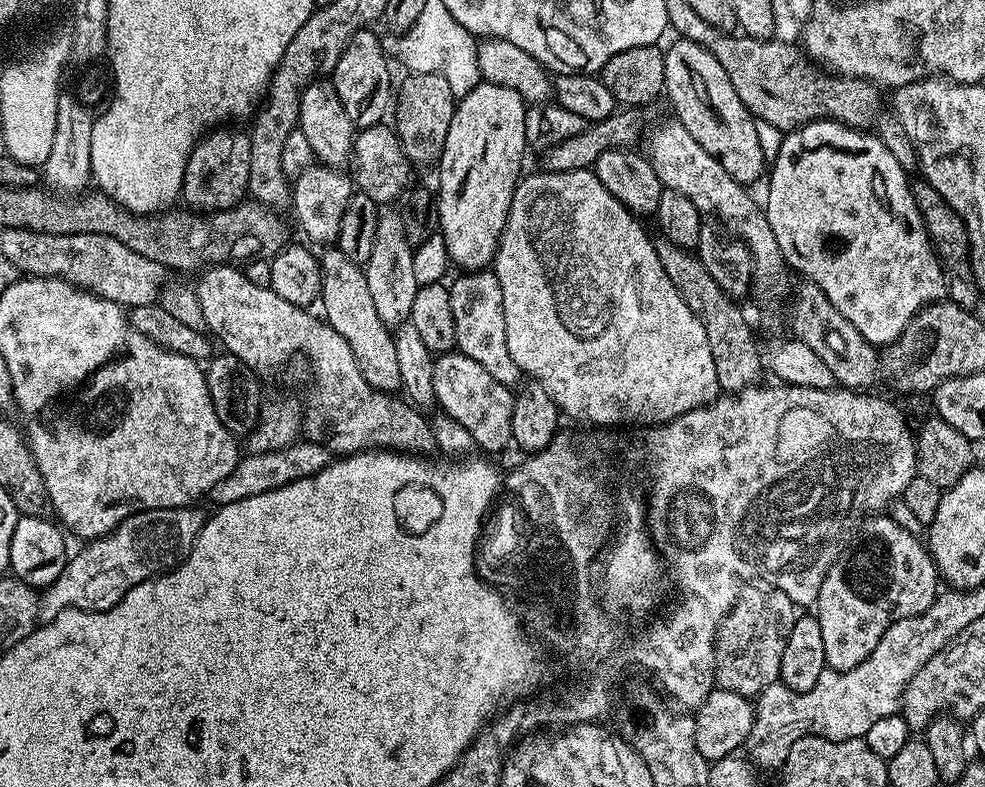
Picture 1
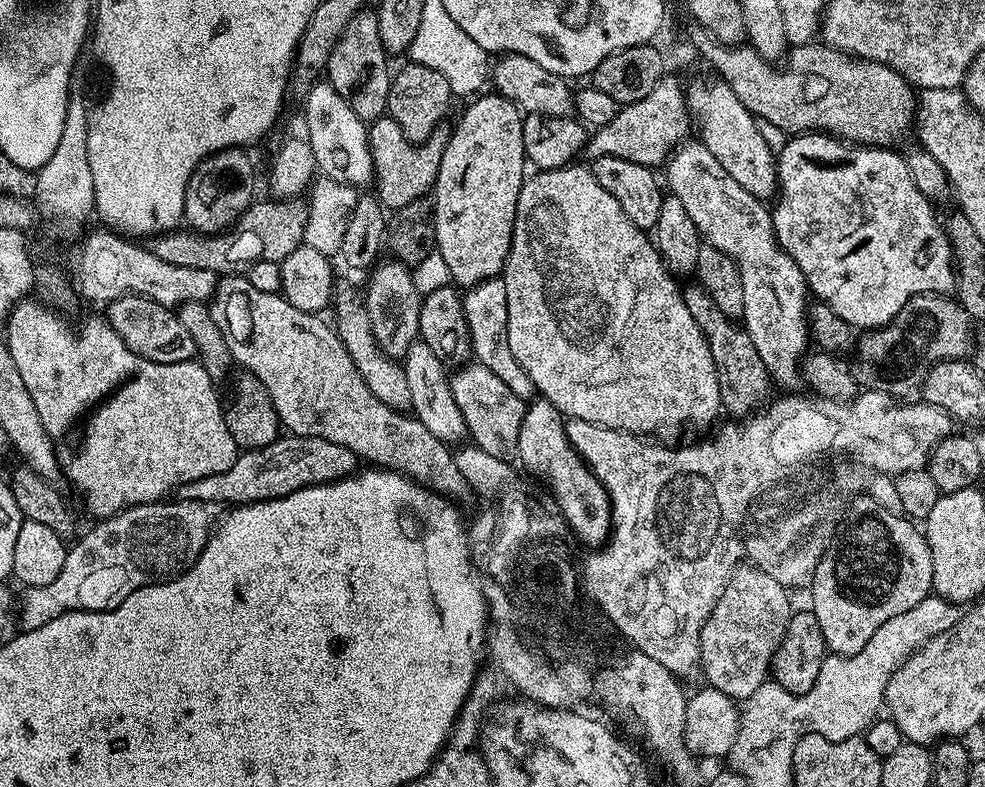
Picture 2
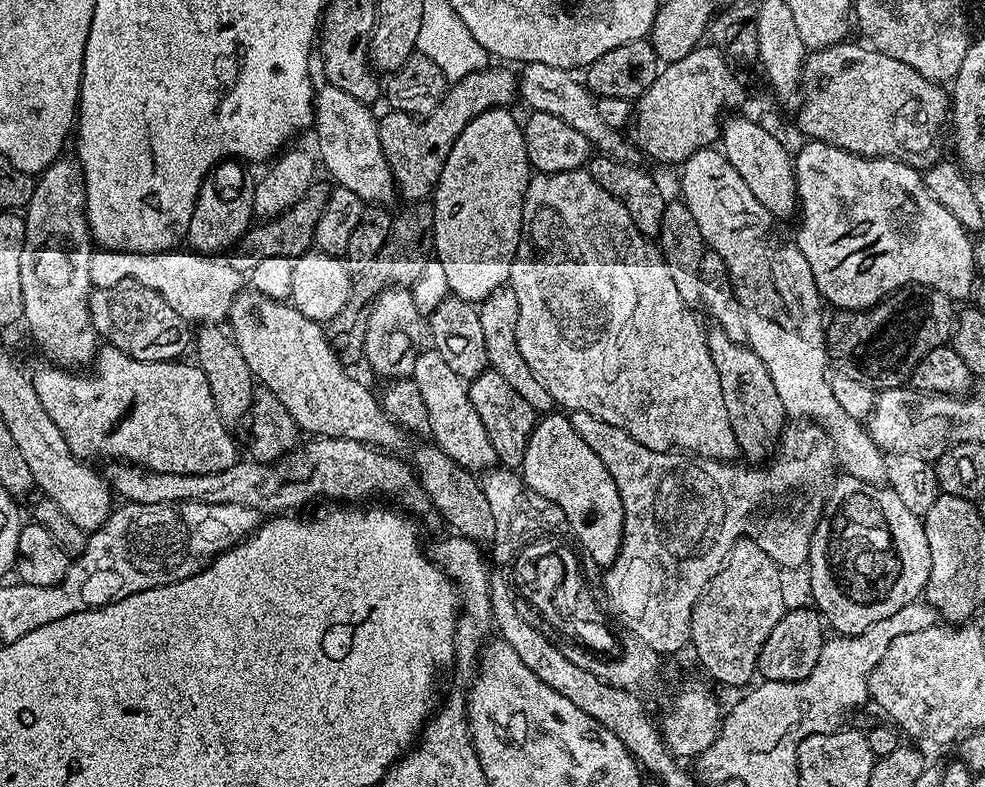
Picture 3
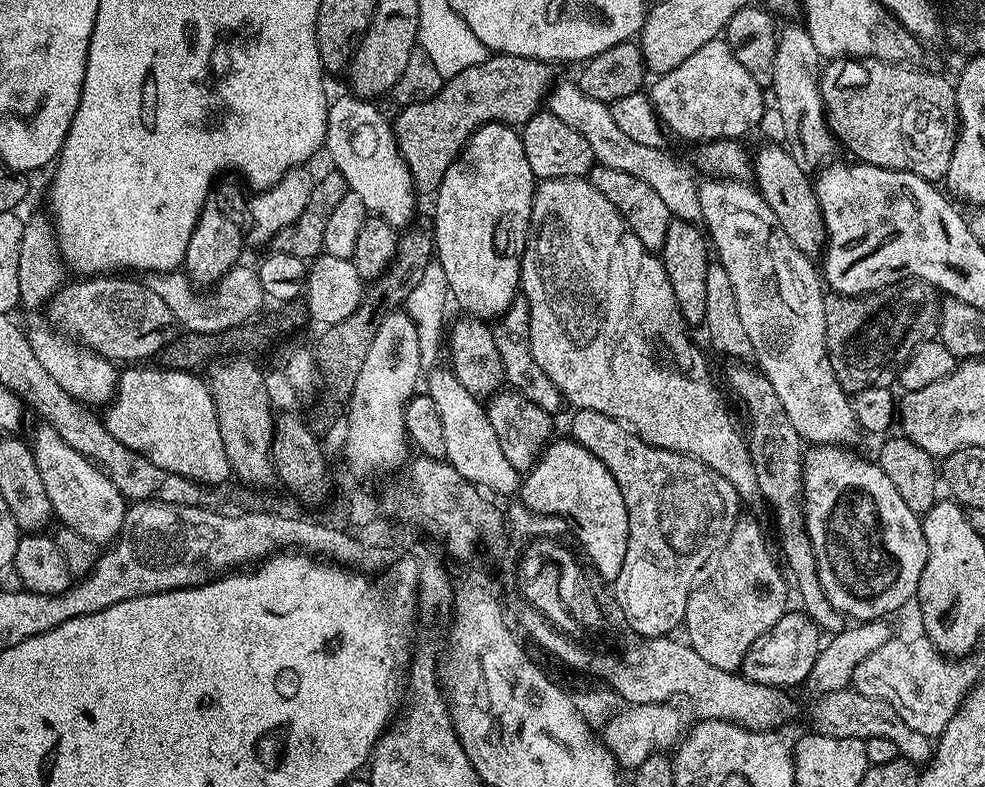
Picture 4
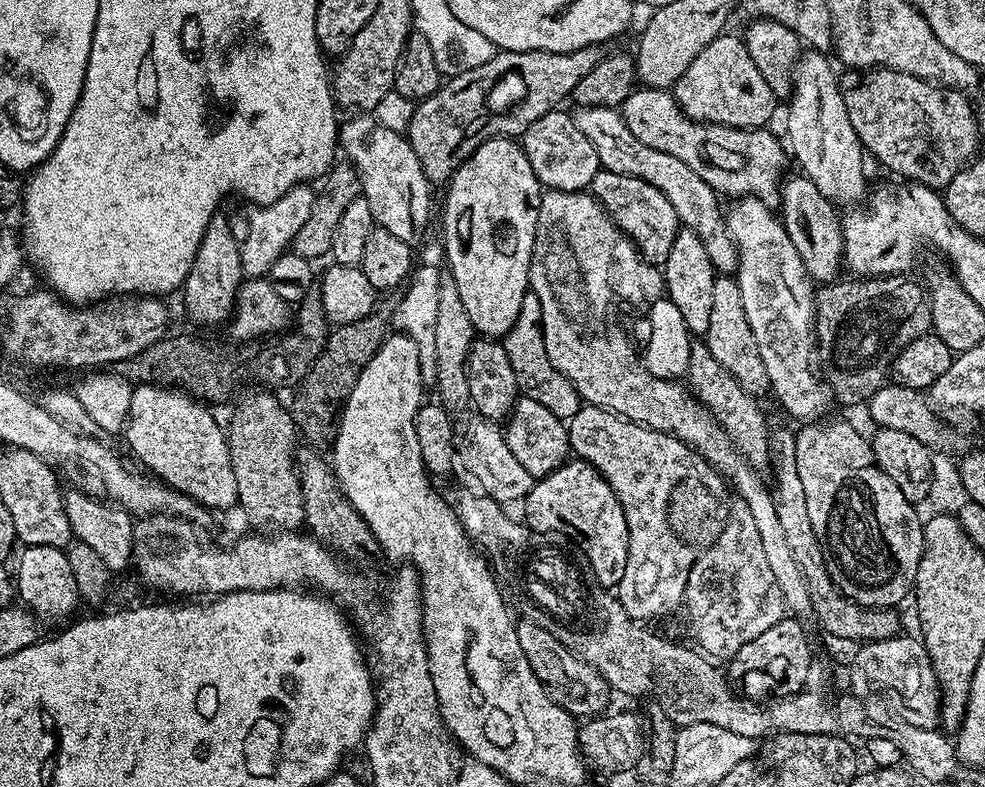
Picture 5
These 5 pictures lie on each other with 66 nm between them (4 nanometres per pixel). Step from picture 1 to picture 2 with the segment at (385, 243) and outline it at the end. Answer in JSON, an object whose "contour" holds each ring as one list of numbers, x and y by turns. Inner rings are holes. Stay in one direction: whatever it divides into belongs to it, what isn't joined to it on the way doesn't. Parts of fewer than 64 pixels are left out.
{"contour":[[388,258,385,264,377,263,372,274,368,296,366,292,372,333,384,353,393,358,402,358,408,353,409,346,417,343,420,334,418,318,422,294,414,286,409,265,402,264,395,258]]}

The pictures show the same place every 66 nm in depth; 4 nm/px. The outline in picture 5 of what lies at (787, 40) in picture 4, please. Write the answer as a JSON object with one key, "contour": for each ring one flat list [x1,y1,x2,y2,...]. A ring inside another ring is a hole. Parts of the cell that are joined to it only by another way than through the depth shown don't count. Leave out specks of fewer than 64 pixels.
{"contour":[[808,50,796,62,788,104,790,126,786,144,791,157,800,163,799,171,822,190,827,200,840,206,856,206,861,203,864,191,865,196,869,191,868,176,864,173,866,153,858,134,854,134,854,126,850,126,842,88,836,85,828,58,823,52]]}

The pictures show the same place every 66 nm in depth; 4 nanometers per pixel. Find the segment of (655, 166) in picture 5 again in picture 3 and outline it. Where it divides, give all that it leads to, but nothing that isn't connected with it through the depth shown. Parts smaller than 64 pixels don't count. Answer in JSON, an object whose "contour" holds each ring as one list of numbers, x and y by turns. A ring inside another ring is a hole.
{"contour":[[525,64,518,72,518,96,529,104,532,112,545,112,554,114,554,118,562,118,566,126,574,126,578,134,587,138,589,144,597,153,605,156,613,156,616,160,625,162,633,159,634,148,627,139,624,140,619,131,606,122,602,122,602,114,598,114,596,100,583,83,575,80,573,73,566,68,558,66,546,66,545,64]]}

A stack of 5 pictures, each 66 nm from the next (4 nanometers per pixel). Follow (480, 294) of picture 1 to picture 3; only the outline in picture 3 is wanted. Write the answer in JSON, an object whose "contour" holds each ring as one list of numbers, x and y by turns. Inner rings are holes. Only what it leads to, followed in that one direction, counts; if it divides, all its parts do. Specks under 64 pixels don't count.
{"contour":[[510,286,500,288,479,305,478,311,482,322,482,335,486,341,489,369,502,374,502,378,506,378,506,382,510,382,510,386,514,386,514,390,518,390,518,394,522,394,522,398,530,402,537,414,553,411,554,401,550,394,542,386,542,382,534,378,530,366,526,366,526,360,518,350,518,300,514,298,514,290]]}

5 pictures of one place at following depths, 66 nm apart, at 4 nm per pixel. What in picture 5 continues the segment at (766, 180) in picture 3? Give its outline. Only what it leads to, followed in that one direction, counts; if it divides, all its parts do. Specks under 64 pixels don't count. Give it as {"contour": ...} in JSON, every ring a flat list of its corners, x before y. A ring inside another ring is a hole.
{"contour":[[795,174,783,181,780,189,779,215,786,234,790,234,790,242,794,242,794,250,802,257,802,266,816,282,832,282,841,275,844,264,844,230,841,217,836,216,837,205,827,200,814,186,814,182,803,174]]}

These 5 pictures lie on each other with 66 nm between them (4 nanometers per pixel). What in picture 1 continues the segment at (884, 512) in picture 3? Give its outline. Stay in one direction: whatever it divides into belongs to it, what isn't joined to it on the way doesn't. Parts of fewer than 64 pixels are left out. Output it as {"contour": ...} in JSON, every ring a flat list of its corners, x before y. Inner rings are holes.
{"contour":[[880,518,876,522,876,536,880,539,880,552,884,556,877,560,841,559,830,570,830,574,826,574,814,605,816,621,818,626,822,626,822,646,826,650,824,663,835,672,854,670,854,666,866,662,891,624,902,618,922,614,936,601,938,595,936,563,932,561,927,547,915,535,908,533,894,521,888,524,884,518]]}

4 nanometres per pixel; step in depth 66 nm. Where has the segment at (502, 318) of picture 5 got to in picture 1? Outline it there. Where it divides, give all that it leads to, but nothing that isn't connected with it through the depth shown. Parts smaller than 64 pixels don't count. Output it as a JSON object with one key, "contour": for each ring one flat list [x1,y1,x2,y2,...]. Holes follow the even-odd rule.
{"contour":[[479,83,458,100,450,134,440,155,438,187,439,235,443,236,448,259,460,270,478,272,496,259,496,251,510,214,516,185,522,179,520,163,528,148,526,101,510,86]]}

